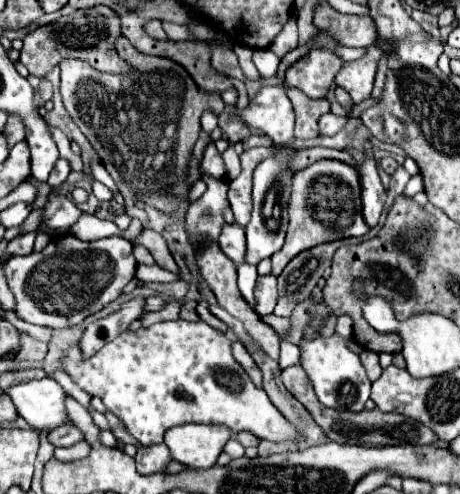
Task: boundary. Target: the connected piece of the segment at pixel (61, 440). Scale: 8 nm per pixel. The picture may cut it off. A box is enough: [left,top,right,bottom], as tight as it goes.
[48,424,82,448]

